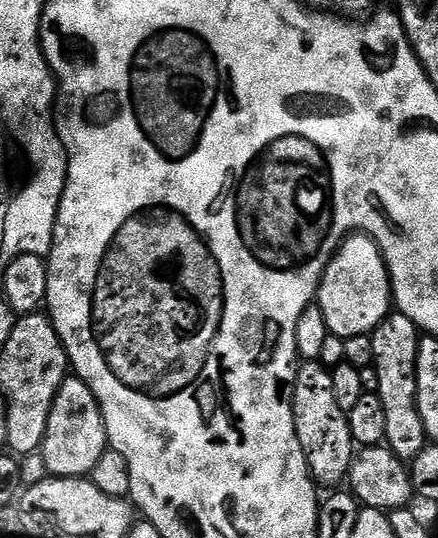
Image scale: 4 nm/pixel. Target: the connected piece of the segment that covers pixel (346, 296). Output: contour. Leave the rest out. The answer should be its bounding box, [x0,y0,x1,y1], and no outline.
[318,233,394,339]

